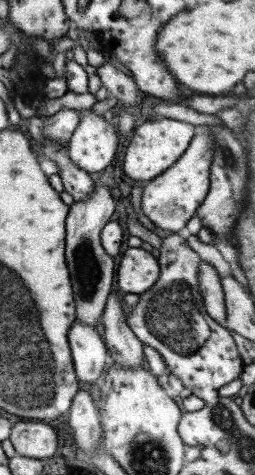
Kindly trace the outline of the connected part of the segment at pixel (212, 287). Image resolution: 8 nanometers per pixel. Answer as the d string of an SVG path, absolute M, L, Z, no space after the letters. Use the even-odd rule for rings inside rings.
M199 262L199 286L207 314L226 329L231 329L226 317L224 290L219 273L208 262Z

